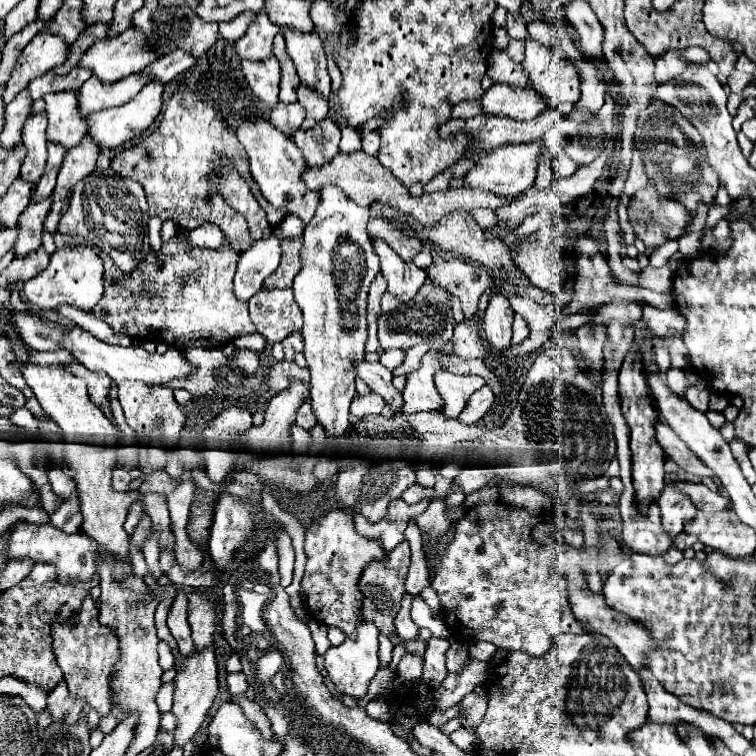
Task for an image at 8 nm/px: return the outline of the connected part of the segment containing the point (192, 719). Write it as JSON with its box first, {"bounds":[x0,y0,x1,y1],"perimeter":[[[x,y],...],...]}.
{"bounds":[173,647,219,747],"perimeter":[[[207,647],[203,653],[193,651],[193,655],[181,657],[181,671],[177,671],[175,677],[175,697],[173,697],[173,715],[177,719],[177,727],[173,731],[175,737],[175,745],[183,747],[185,743],[189,743],[195,733],[199,731],[199,727],[203,725],[215,695],[219,693],[219,683],[217,683],[217,665],[215,665],[215,647]]]}

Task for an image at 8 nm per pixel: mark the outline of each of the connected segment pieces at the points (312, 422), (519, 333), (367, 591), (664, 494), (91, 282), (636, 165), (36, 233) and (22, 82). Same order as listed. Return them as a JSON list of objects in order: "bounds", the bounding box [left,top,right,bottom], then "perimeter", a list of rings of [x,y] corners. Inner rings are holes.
[{"bounds":[295,401,317,429],"perimeter":[[[305,401],[301,407],[299,407],[299,413],[297,413],[297,421],[295,421],[299,427],[303,429],[313,429],[317,425],[317,419],[313,415],[313,409],[309,405],[309,401]]]},{"bounds":[513,315,529,345],"perimeter":[[[515,315],[515,321],[513,321],[513,345],[525,341],[529,335],[529,327],[525,323],[525,319],[521,315]]]},{"bounds":[359,541,411,637],"perimeter":[[[403,541],[387,555],[385,563],[369,563],[369,567],[363,571],[361,581],[359,581],[359,589],[365,595],[362,608],[363,620],[375,623],[377,629],[385,637],[391,637],[396,633],[394,619],[401,607],[401,599],[405,595],[405,579],[407,579],[409,561],[411,561],[411,551],[409,551],[409,545]]]},{"bounds":[657,483,695,537],"perimeter":[[[667,483],[661,491],[657,505],[661,509],[663,517],[663,531],[671,537],[679,535],[683,531],[683,525],[695,517],[695,507],[691,507],[691,501],[679,495],[679,491],[671,491],[671,485]]]},{"bounds":[23,247,103,311],"perimeter":[[[63,247],[51,255],[45,271],[29,279],[23,287],[25,299],[43,311],[55,311],[59,305],[71,305],[81,311],[91,311],[103,297],[103,261],[91,247]]]},{"bounds":[625,149,649,193],"perimeter":[[[635,149],[633,163],[631,163],[631,171],[629,171],[629,179],[625,183],[625,193],[637,193],[647,183],[649,181],[647,181],[647,175],[645,175],[645,167],[643,167],[643,161],[641,161],[641,153]]]},{"bounds":[15,197,51,257],"perimeter":[[[51,197],[29,203],[29,207],[23,211],[19,219],[19,237],[15,243],[17,257],[27,255],[27,251],[35,251],[41,247],[41,233],[43,233],[43,221],[51,209]]]},{"bounds":[3,33,69,103],"perimeter":[[[39,33],[19,55],[19,63],[3,91],[3,101],[9,103],[19,91],[23,91],[33,79],[63,65],[69,57],[69,45],[53,33]]]}]

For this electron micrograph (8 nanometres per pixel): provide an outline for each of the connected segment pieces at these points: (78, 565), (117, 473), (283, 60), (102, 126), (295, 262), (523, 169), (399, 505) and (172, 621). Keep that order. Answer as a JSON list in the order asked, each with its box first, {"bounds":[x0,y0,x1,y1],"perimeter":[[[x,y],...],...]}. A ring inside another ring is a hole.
[{"bounds":[5,523,97,581],"perimeter":[[[19,523],[19,527],[15,527],[15,531],[11,531],[11,535],[9,535],[5,553],[11,559],[29,557],[35,563],[51,563],[57,569],[57,575],[61,581],[89,581],[97,571],[95,543],[91,543],[91,539],[87,539],[87,535],[83,535],[83,533],[67,535],[49,523],[47,525]]]},{"bounds":[112,467,132,492],"perimeter":[[[116,467],[116,470],[113,469],[112,485],[115,491],[130,492],[129,484],[132,480],[129,471],[125,468]]]},{"bounds":[273,35,299,103],"perimeter":[[[283,35],[275,37],[275,51],[273,51],[273,55],[281,63],[281,93],[279,93],[279,101],[281,103],[295,103],[297,101],[295,91],[299,87],[299,75],[295,71],[295,65],[291,61],[291,57],[287,55]]]},{"bounds":[87,81,165,149],"perimeter":[[[151,81],[147,83],[147,87],[143,87],[143,91],[127,105],[123,107],[115,107],[111,111],[99,111],[99,113],[91,113],[87,117],[89,123],[89,137],[95,139],[103,149],[115,149],[119,145],[125,145],[127,141],[137,139],[139,135],[143,135],[151,123],[157,119],[157,115],[161,113],[161,103],[163,103],[163,91],[165,91],[165,83],[159,81]]]},{"bounds":[263,237,303,289],"perimeter":[[[295,237],[295,239],[287,239],[287,241],[281,241],[281,263],[279,267],[275,269],[273,275],[269,275],[263,283],[265,289],[285,289],[285,287],[291,287],[293,285],[293,277],[299,273],[299,267],[301,267],[301,259],[299,259],[299,247],[303,243],[303,237]]]},{"bounds":[465,140,543,195],"perimeter":[[[541,140],[523,143],[523,145],[503,145],[493,149],[491,153],[485,155],[485,163],[479,163],[475,169],[467,173],[465,187],[495,191],[495,195],[519,195],[527,191],[537,177],[537,167],[543,155]]]},{"bounds":[353,499,429,551],"perimeter":[[[395,499],[389,503],[387,515],[379,523],[367,523],[367,519],[363,519],[363,515],[353,515],[355,531],[363,537],[379,539],[383,549],[387,551],[387,545],[397,545],[399,541],[403,541],[403,531],[407,527],[407,523],[413,517],[417,517],[419,513],[423,513],[427,509],[427,505],[429,505],[427,499],[419,501],[415,505],[409,505],[403,499]]]},{"bounds":[158,574,193,655],"perimeter":[[[163,574],[158,580],[159,585],[172,585],[176,590],[175,601],[171,607],[171,613],[167,617],[167,625],[171,629],[171,635],[175,637],[177,645],[179,645],[179,653],[181,655],[189,655],[193,649],[193,639],[191,639],[191,631],[189,631],[189,623],[187,623],[187,599],[185,599],[185,591],[175,586],[168,577]]]}]

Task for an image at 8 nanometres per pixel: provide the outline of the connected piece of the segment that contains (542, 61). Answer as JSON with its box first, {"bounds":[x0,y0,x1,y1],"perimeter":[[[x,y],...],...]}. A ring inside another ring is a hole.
{"bounds":[523,39,581,107],"perimeter":[[[527,39],[523,69],[527,71],[535,91],[539,91],[543,95],[543,99],[547,99],[549,107],[579,101],[581,89],[579,89],[577,81],[561,79],[561,77],[575,77],[575,75],[569,75],[567,65],[561,65],[555,59],[553,49],[537,43],[535,39]]]}

